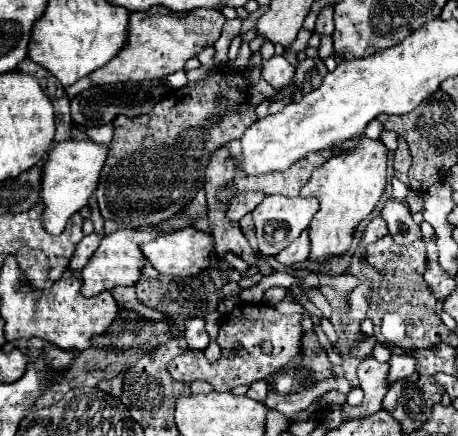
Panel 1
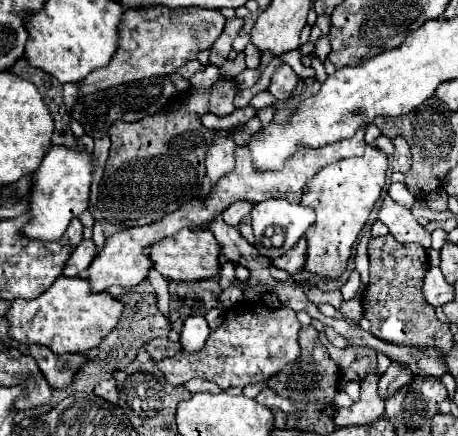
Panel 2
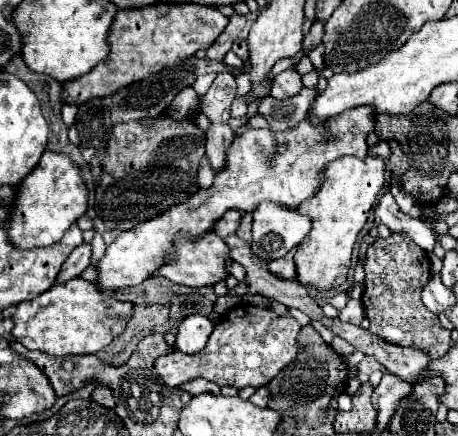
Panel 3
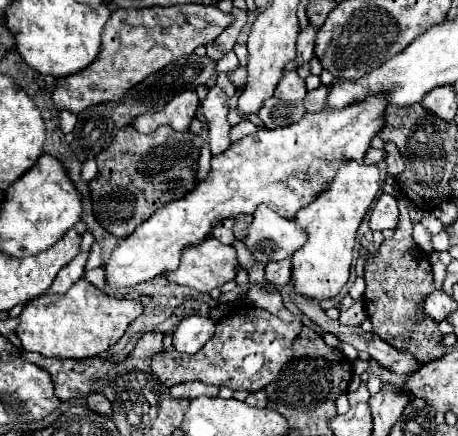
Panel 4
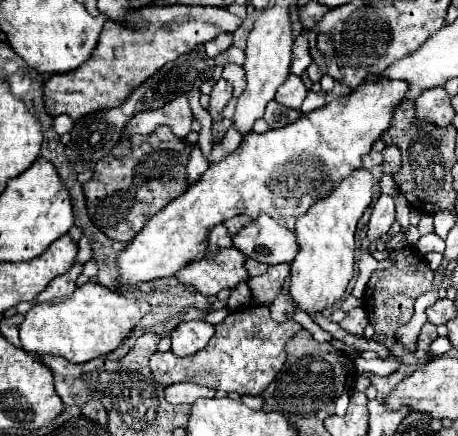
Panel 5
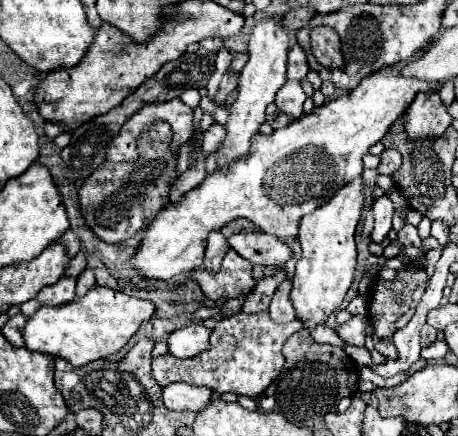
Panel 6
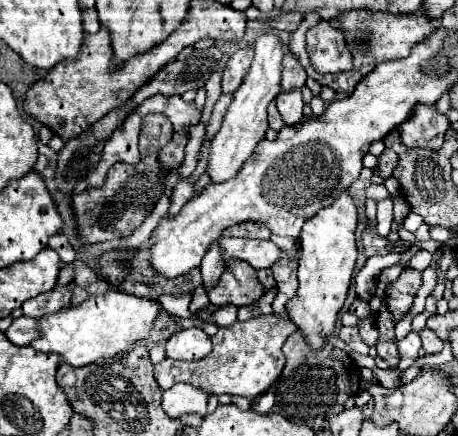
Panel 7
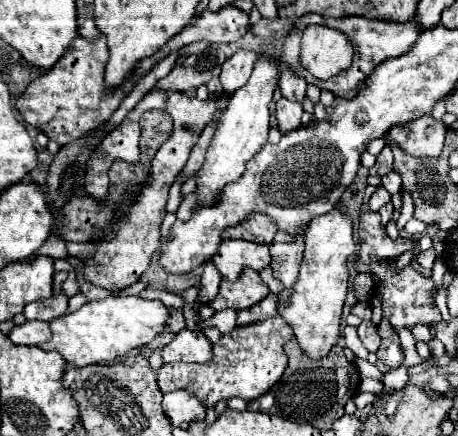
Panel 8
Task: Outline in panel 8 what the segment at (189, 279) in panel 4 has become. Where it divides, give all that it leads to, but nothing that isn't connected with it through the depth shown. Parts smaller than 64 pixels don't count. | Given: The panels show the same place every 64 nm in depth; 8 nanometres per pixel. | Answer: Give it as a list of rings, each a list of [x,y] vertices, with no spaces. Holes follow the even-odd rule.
[[[244,270],[244,274],[236,282],[222,280],[220,294],[218,294],[218,298],[210,306],[214,308],[214,312],[224,310],[224,308],[244,310],[244,308],[250,308],[256,302],[264,300],[268,294],[270,294],[270,290],[262,282],[258,272]]]

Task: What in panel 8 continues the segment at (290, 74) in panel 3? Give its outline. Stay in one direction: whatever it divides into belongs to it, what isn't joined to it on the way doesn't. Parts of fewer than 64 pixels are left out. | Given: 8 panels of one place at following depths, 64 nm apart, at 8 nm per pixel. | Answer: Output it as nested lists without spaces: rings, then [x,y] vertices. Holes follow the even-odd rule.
[[[280,98],[276,102],[276,120],[278,120],[278,130],[282,134],[300,128],[302,126],[302,104]]]

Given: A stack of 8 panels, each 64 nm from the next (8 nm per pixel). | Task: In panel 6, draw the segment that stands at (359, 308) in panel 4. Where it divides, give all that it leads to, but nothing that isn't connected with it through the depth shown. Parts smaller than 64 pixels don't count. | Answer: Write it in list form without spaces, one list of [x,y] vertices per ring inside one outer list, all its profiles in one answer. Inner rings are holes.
[[[354,316],[350,322],[338,326],[336,334],[350,346],[364,348],[364,328],[366,328],[366,318],[364,316]]]

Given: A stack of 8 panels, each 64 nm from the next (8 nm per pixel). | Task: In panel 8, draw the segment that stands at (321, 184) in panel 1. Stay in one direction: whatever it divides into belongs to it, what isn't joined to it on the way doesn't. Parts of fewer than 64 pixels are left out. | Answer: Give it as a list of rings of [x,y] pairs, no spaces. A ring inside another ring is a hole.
[[[336,208],[324,216],[318,216],[310,222],[306,230],[306,250],[304,258],[300,264],[300,274],[296,284],[292,286],[292,296],[286,300],[280,300],[278,304],[278,314],[284,318],[284,322],[292,328],[302,352],[310,358],[320,360],[320,356],[328,356],[332,346],[340,338],[340,316],[342,316],[342,306],[348,290],[348,256],[356,252],[354,236],[352,236],[352,216],[348,212],[342,212],[342,208]]]

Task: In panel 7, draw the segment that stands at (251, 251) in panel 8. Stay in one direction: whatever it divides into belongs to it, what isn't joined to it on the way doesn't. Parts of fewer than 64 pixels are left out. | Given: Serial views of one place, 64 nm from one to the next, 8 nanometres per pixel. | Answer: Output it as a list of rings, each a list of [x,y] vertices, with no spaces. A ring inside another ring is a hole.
[[[220,238],[220,248],[224,248],[224,266],[232,260],[244,260],[256,270],[270,268],[282,254],[274,242],[252,238]]]

